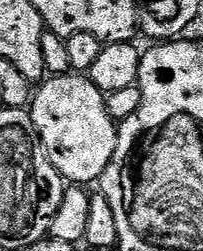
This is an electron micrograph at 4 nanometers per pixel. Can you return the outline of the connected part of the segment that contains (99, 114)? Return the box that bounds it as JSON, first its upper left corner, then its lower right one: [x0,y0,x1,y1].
[28,76,118,183]

